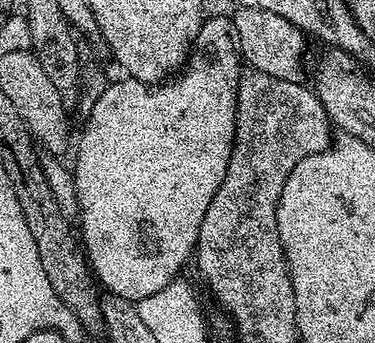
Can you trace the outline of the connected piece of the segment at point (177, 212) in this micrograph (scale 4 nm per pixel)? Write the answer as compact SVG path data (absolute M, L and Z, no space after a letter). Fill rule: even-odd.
M231 16L212 17L205 20L203 27L198 31L196 44L182 68L171 79L155 85L146 85L143 81L123 79L113 80L102 91L102 99L94 103L94 107L86 114L88 121L84 130L80 133L80 142L75 142L76 165L74 164L74 176L76 178L76 207L78 218L78 237L82 242L84 256L99 284L108 293L118 295L122 299L139 303L157 291L162 291L171 281L181 276L180 268L189 264L196 248L198 231L202 227L202 218L206 216L206 207L210 207L210 199L222 185L222 179L226 179L226 171L230 167L230 155L232 144L236 138L236 88L242 76L242 58L240 55L240 44L238 43L238 30L234 28Z

